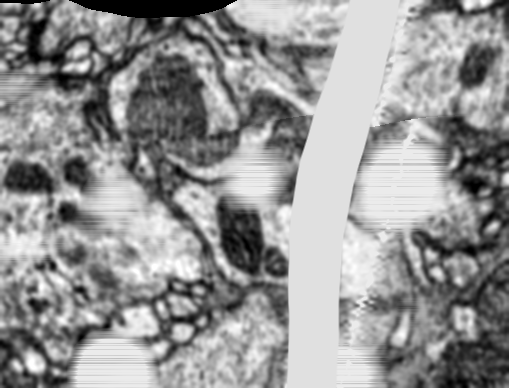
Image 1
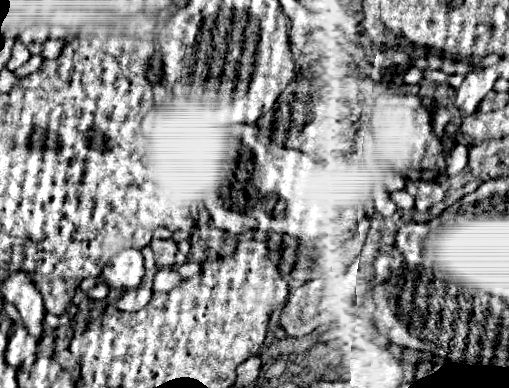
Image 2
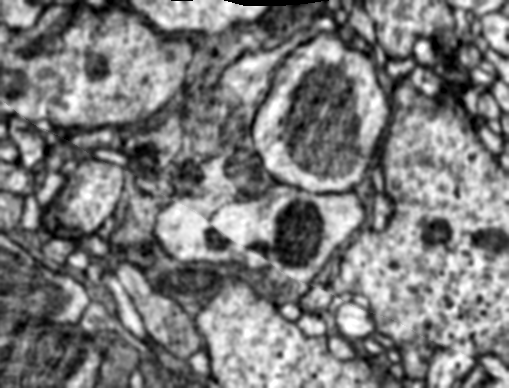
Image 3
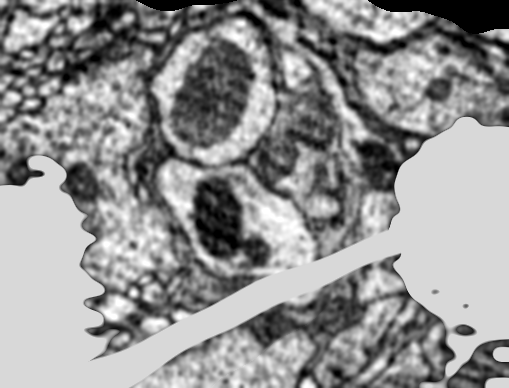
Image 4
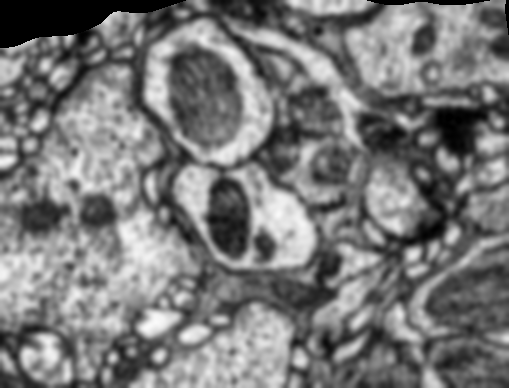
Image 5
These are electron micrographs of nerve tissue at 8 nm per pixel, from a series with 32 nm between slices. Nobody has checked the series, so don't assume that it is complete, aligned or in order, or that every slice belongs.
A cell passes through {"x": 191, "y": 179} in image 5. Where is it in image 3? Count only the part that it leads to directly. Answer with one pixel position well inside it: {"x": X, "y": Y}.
{"x": 282, "y": 239}

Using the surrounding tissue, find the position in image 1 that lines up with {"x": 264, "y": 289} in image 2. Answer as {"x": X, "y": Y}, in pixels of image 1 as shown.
{"x": 266, "y": 335}

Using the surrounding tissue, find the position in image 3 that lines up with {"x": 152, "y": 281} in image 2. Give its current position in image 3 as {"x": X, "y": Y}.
{"x": 327, "y": 328}

